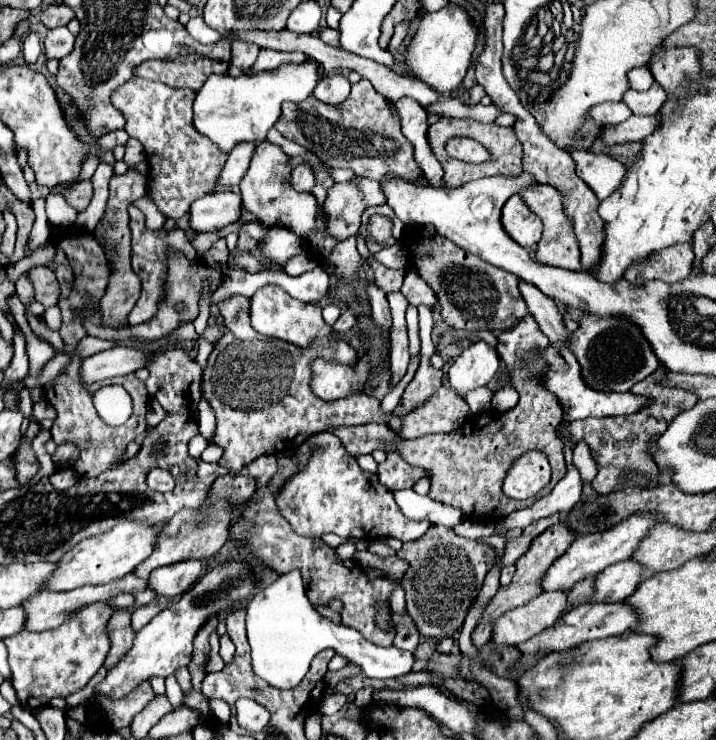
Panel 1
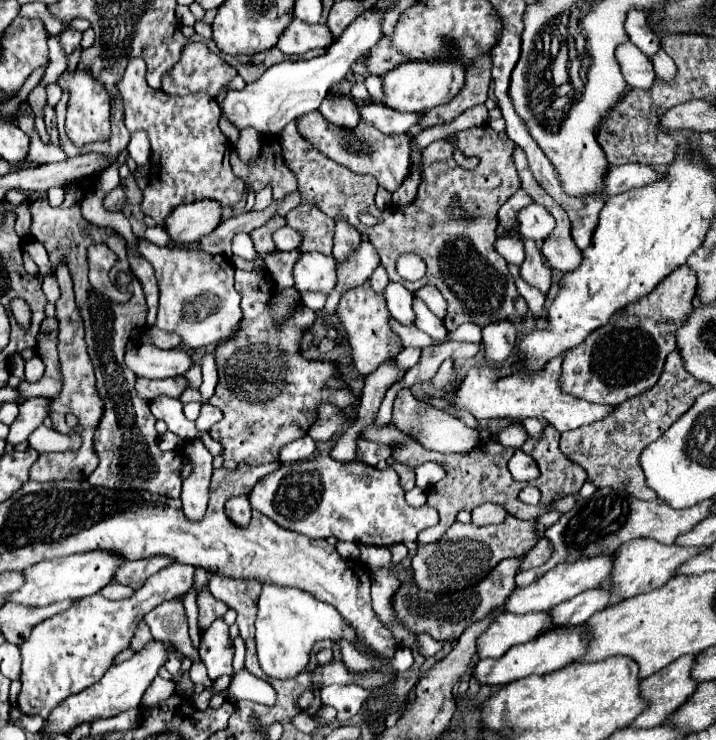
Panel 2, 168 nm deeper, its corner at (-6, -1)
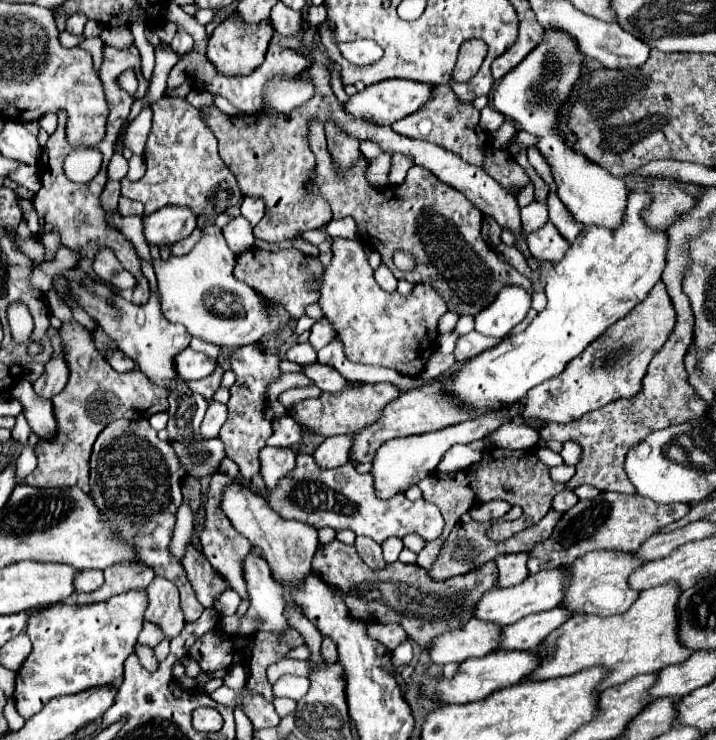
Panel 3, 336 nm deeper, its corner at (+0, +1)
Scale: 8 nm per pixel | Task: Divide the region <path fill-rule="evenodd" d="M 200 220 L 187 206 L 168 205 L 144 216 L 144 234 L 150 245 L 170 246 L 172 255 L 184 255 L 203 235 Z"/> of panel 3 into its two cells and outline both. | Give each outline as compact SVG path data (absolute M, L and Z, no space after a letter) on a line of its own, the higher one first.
M168 205L144 216L144 234L150 245L172 246L188 238L201 218L187 206Z
M199 223L197 225L197 228L192 231L192 233L190 234L190 236L188 236L188 238L179 240L178 242L170 246L171 254L176 256L187 254L188 251L192 249L196 243L199 242L202 235L203 235L203 227L202 224Z

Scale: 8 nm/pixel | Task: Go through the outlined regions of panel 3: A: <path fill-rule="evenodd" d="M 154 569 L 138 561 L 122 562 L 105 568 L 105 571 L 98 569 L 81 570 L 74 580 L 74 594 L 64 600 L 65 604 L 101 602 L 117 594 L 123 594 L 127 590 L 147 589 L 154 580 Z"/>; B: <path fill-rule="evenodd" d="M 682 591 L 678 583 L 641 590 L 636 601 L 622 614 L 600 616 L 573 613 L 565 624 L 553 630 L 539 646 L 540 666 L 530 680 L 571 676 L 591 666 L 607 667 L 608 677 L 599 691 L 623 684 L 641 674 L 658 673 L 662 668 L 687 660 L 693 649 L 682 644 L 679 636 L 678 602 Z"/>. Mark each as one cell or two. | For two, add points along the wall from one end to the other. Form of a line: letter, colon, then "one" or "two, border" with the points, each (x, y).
A: two, border (104, 572), (102, 584), (93, 592), (74, 591)
B: one

